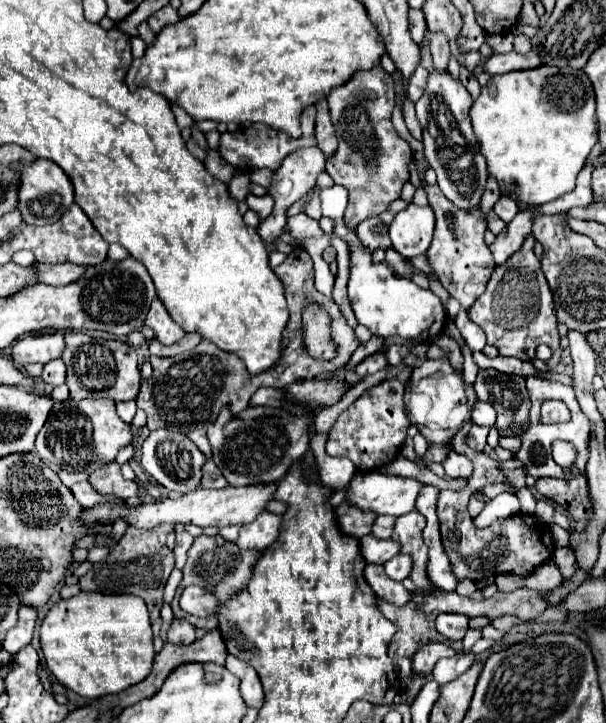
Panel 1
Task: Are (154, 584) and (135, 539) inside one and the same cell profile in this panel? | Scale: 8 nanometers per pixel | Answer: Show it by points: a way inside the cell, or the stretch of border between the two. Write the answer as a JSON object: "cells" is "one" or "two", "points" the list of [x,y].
{"cells":"one","points":[[150,558]]}

